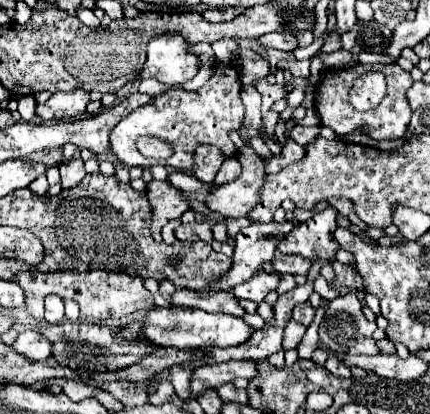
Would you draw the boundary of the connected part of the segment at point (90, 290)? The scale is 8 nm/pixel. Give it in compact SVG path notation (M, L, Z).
M22 271L16 275L16 283L24 289L28 311L36 319L42 319L40 303L50 293L56 293L62 299L74 299L80 305L80 321L86 321L86 323L116 321L116 319L130 315L134 311L144 311L144 309L154 307L152 293L144 289L144 279L128 275L128 273L116 273L116 271L84 271L84 273L78 273L78 271L56 271L56 273Z

